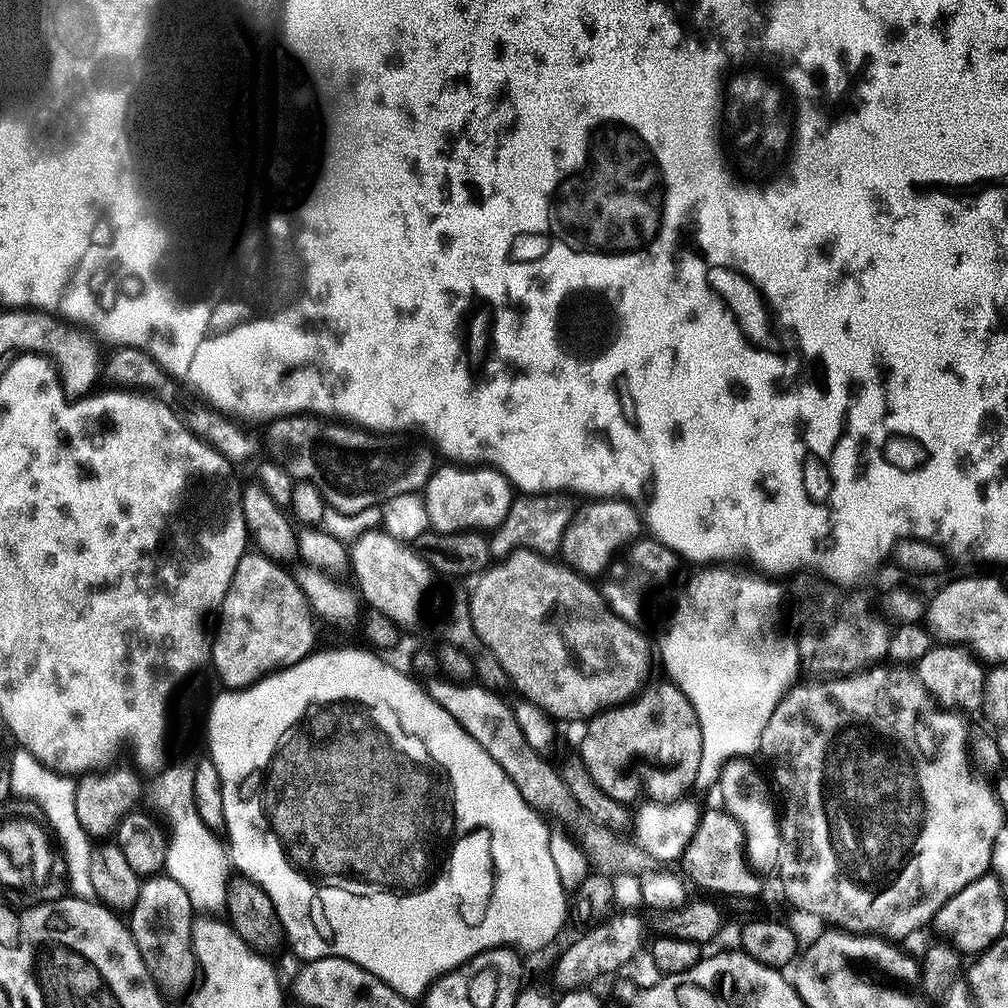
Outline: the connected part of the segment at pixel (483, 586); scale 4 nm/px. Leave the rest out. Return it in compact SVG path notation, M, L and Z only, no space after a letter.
M519 548L516 552L511 552L509 556L497 559L495 563L485 568L475 577L474 583L476 585L470 588L469 612L472 615L473 629L477 632L481 645L498 660L511 685L514 684L521 692L520 696L525 701L536 704L548 716L557 721L560 719L587 722L593 716L597 716L599 712L604 711L605 708L613 708L617 704L631 699L643 687L644 678L648 674L648 667L651 666L652 660L654 664L653 645L651 643L648 645L647 638L636 629L637 625L633 621L624 619L619 611L611 612L608 609L611 608L609 601L601 595L601 589L597 585L592 585L595 583L591 579L581 576L575 568L568 567L559 559L549 558L543 552L532 552L528 548Z

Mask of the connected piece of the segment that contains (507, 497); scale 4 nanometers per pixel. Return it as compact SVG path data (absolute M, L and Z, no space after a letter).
M437 467L435 474L422 489L431 527L437 532L494 530L506 518L514 499L514 489L495 467Z

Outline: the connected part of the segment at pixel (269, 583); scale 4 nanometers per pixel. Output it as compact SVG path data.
M252 550L238 562L238 570L234 570L230 590L218 609L220 625L217 626L216 632L214 628L214 635L210 640L210 668L216 671L216 676L224 683L221 685L225 689L249 688L269 672L302 662L306 657L311 656L317 647L317 617L308 604L306 594L299 588L293 573L288 568L284 569L284 566L283 563Z

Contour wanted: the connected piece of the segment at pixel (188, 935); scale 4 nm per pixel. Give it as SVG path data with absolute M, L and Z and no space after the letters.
M167 874L149 876L141 883L136 905L130 909L132 937L148 967L148 973L159 985L186 984L196 972L192 951L194 909L189 895Z

